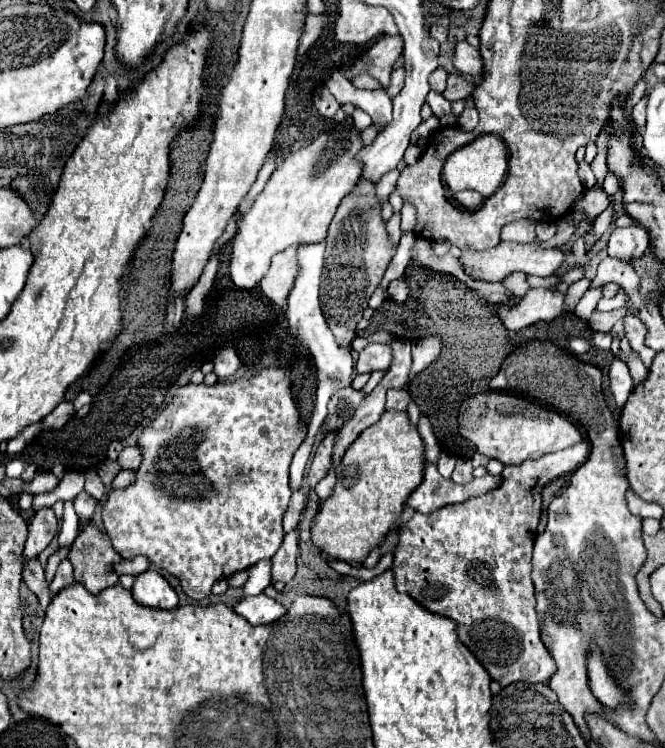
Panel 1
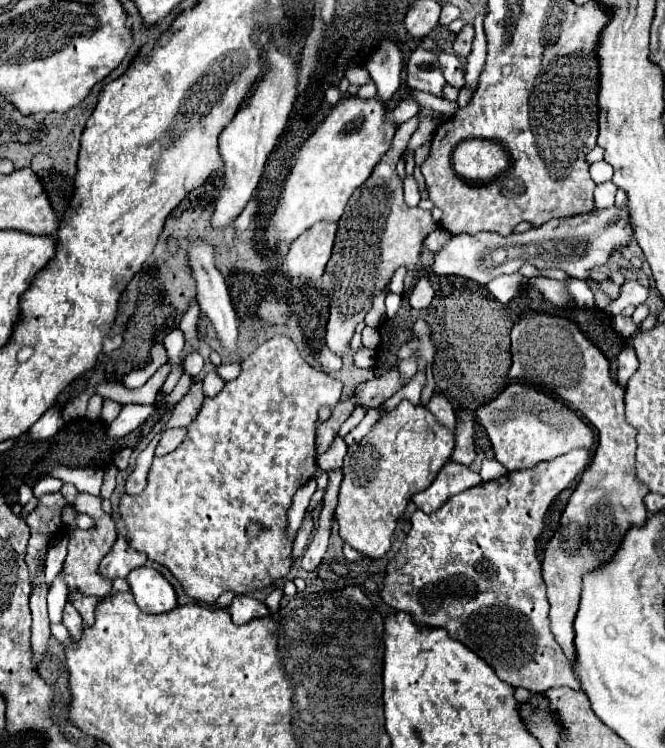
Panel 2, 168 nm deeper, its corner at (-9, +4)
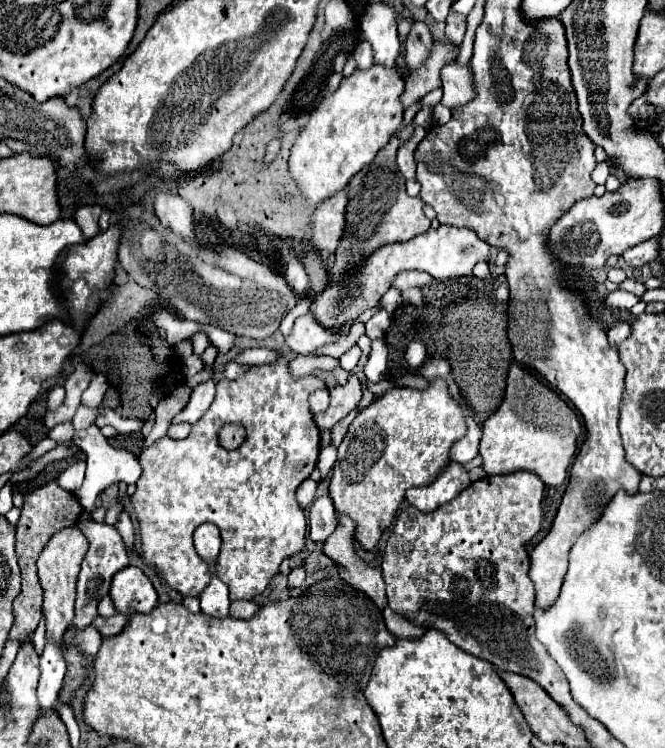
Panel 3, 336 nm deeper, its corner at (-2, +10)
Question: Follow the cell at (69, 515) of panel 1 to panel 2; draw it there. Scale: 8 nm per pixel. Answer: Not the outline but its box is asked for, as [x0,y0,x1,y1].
[47,575,67,623]

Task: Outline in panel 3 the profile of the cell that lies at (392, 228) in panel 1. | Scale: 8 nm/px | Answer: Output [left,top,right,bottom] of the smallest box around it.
[398,127,426,179]

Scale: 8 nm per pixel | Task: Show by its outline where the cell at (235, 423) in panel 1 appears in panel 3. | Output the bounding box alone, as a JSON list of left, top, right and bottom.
[130,353,328,601]

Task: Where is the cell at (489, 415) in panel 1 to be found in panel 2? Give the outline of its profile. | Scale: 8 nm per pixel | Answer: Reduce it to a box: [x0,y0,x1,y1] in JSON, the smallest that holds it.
[477,383,593,473]

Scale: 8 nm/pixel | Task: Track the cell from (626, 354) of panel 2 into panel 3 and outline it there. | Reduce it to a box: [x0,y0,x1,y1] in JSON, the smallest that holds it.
[608,323,630,347]

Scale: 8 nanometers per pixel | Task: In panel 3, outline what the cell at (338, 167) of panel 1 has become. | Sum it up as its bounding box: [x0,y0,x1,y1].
[288,65,404,205]

